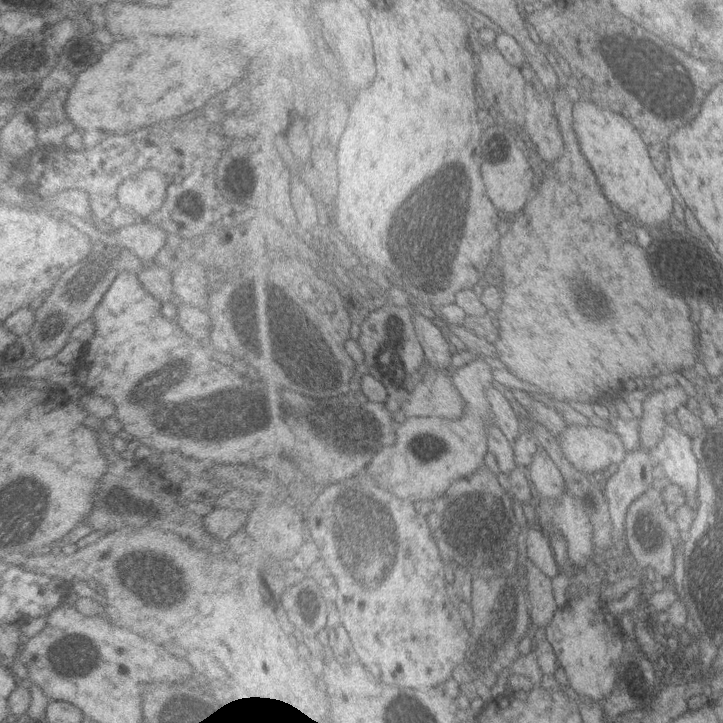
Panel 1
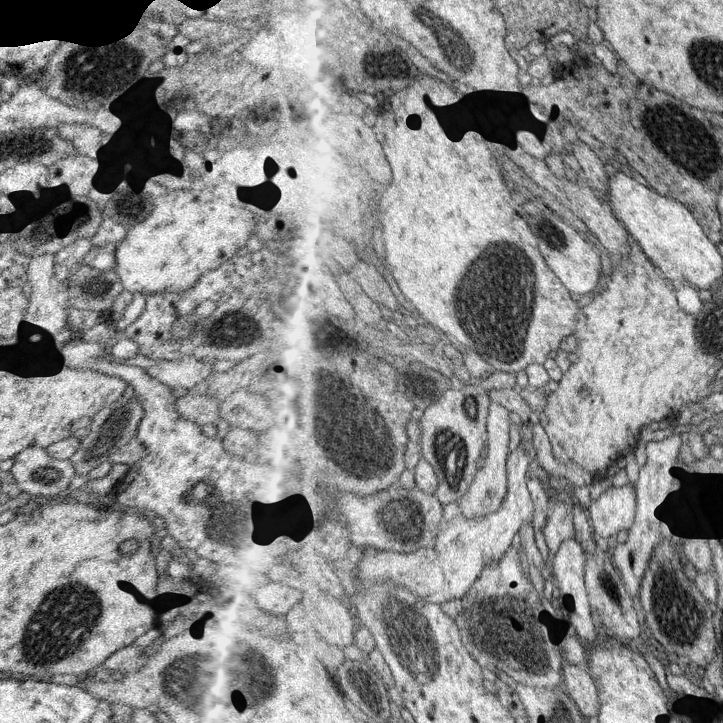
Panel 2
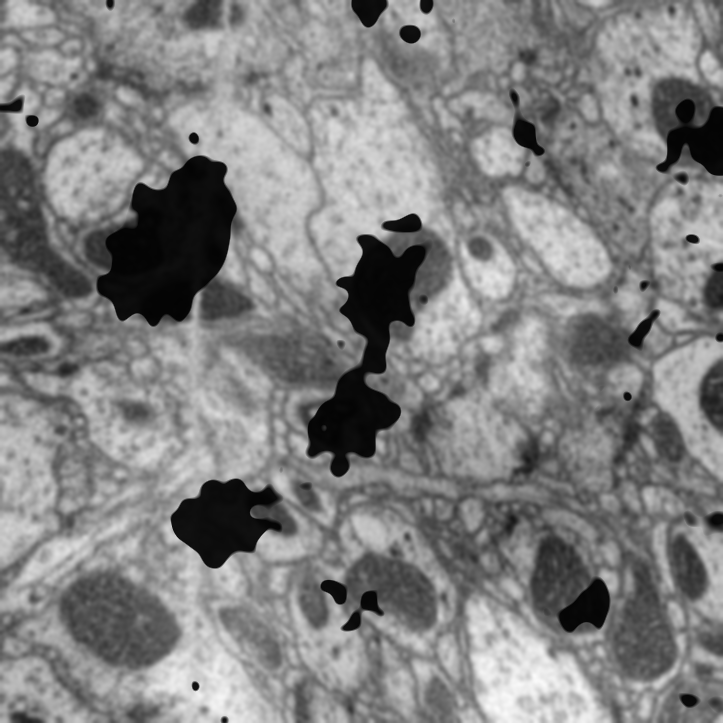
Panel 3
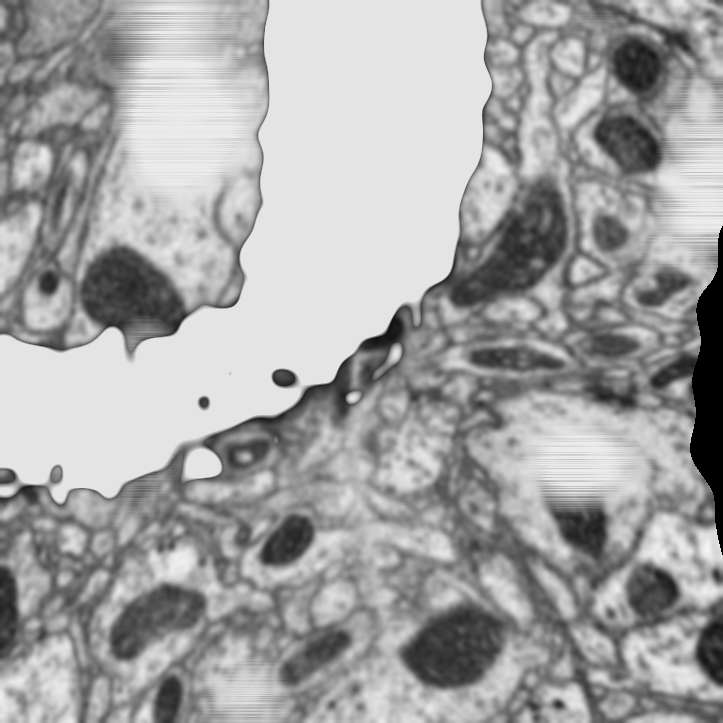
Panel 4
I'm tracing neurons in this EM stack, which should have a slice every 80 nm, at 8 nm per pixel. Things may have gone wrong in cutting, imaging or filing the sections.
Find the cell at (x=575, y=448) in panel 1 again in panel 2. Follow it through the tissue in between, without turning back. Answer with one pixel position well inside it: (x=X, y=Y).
(x=610, y=512)

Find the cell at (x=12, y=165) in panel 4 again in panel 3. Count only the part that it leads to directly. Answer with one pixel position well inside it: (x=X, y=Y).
(x=498, y=153)

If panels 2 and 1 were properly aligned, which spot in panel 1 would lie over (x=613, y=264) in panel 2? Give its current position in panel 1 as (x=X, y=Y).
(x=555, y=185)

